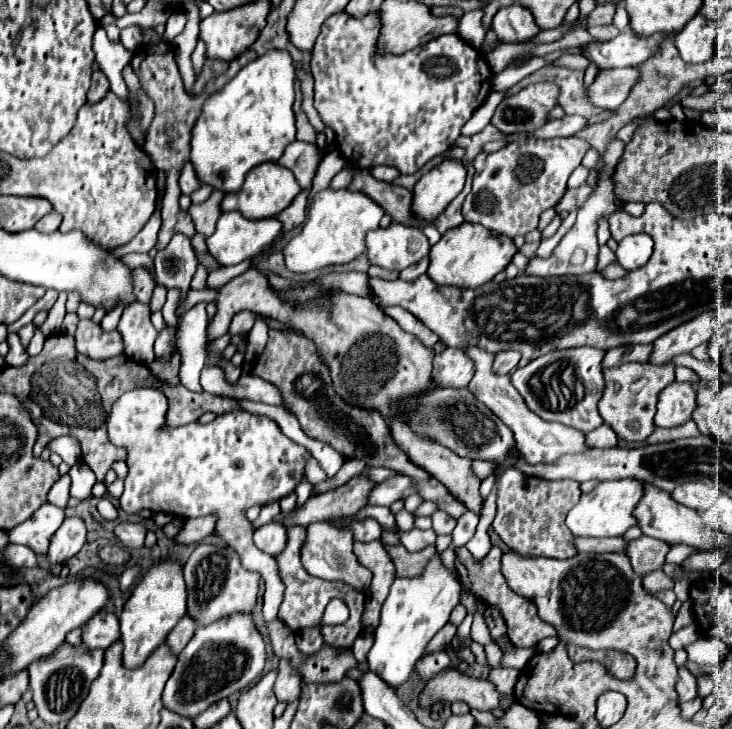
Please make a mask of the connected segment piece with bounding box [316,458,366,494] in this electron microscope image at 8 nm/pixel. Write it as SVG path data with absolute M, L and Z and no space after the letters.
M350 458L350 460L346 460L346 466L344 466L344 468L340 468L340 472L338 472L334 478L330 478L330 482L322 482L322 484L318 484L318 486L316 486L316 492L318 492L318 494L322 494L322 492L324 492L324 490L328 490L328 488L342 486L342 484L344 484L344 482L348 482L352 476L360 474L364 468L366 468L366 464L364 464L362 460Z

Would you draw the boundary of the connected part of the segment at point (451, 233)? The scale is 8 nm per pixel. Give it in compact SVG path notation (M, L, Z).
M464 222L444 232L442 238L430 248L430 266L426 274L432 282L440 286L478 288L490 282L498 272L502 272L514 256L514 252L516 246L510 238L504 238L502 234L492 234L490 230L484 230L484 226L480 224Z

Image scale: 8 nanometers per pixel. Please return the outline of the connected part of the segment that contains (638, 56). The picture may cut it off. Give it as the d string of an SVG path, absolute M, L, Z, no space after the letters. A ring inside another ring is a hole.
M628 32L618 34L608 42L590 42L582 48L584 56L592 60L598 68L622 68L622 66L638 66L644 58L650 58L656 52L656 46L664 40L662 34L654 34L650 38L638 38Z

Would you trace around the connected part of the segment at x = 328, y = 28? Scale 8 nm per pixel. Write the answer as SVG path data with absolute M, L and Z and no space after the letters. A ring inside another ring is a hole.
M344 12L336 14L334 18L328 18L328 22L324 22L322 26L322 32L314 44L314 58L312 58L312 76L314 76L314 108L318 110L320 118L324 124L328 124L334 132L336 132L336 142L338 142L338 150L340 154L346 158L346 162L352 166L352 168L374 168L374 166L380 166L380 164L386 164L386 166L394 166L400 170L400 174L416 174L430 158L446 152L456 140L458 136L462 134L462 126L470 120L470 116L474 114L476 108L480 108L484 104L484 100L488 98L490 90L492 90L492 78L494 78L494 72L492 68L488 66L484 54L476 48L472 48L468 42L464 42L458 34L444 34L444 36L438 36L434 40L430 40L428 44L420 46L420 48L414 48L410 52L404 52L400 56L378 56L376 54L376 42L378 40L378 34L380 32L380 26L378 26L378 12L376 14L368 14L368 18L352 18Z

